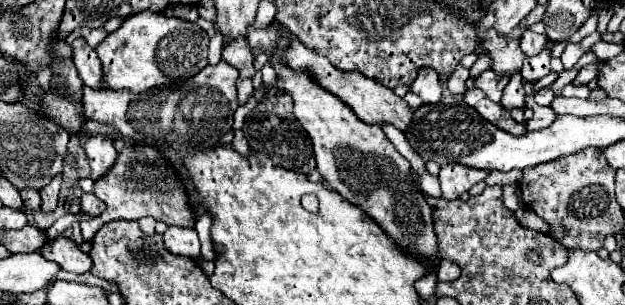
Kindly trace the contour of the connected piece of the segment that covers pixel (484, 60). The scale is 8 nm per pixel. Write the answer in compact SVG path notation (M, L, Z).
M482 51L482 53L478 55L478 61L472 65L470 75L472 75L472 77L478 77L478 75L480 75L482 71L486 71L490 65L492 65L492 57L490 57L490 53Z

